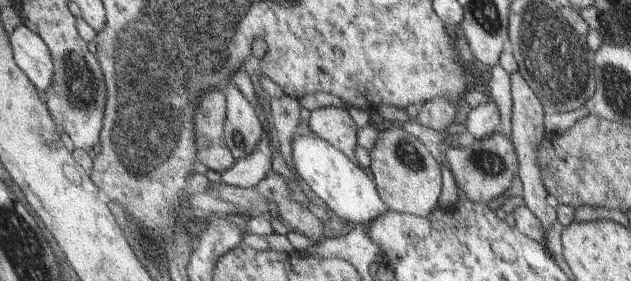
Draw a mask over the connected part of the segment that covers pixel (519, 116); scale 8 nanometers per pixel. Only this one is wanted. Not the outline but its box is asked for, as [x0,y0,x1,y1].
[509,70,556,243]

